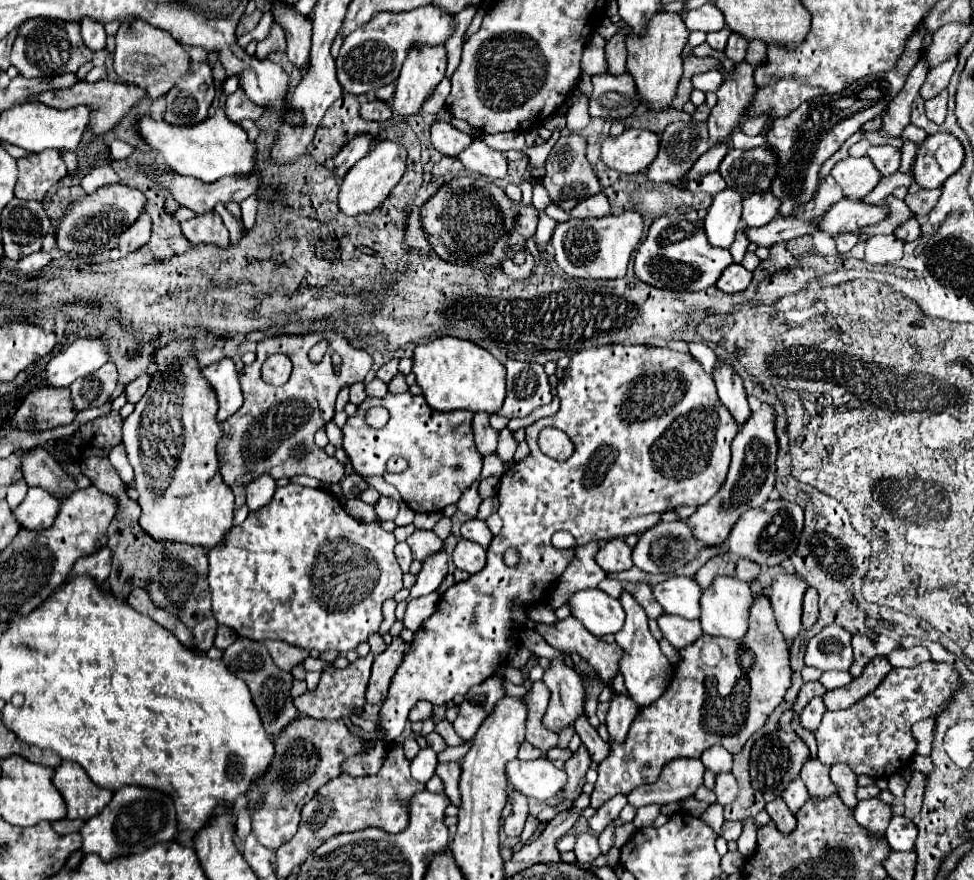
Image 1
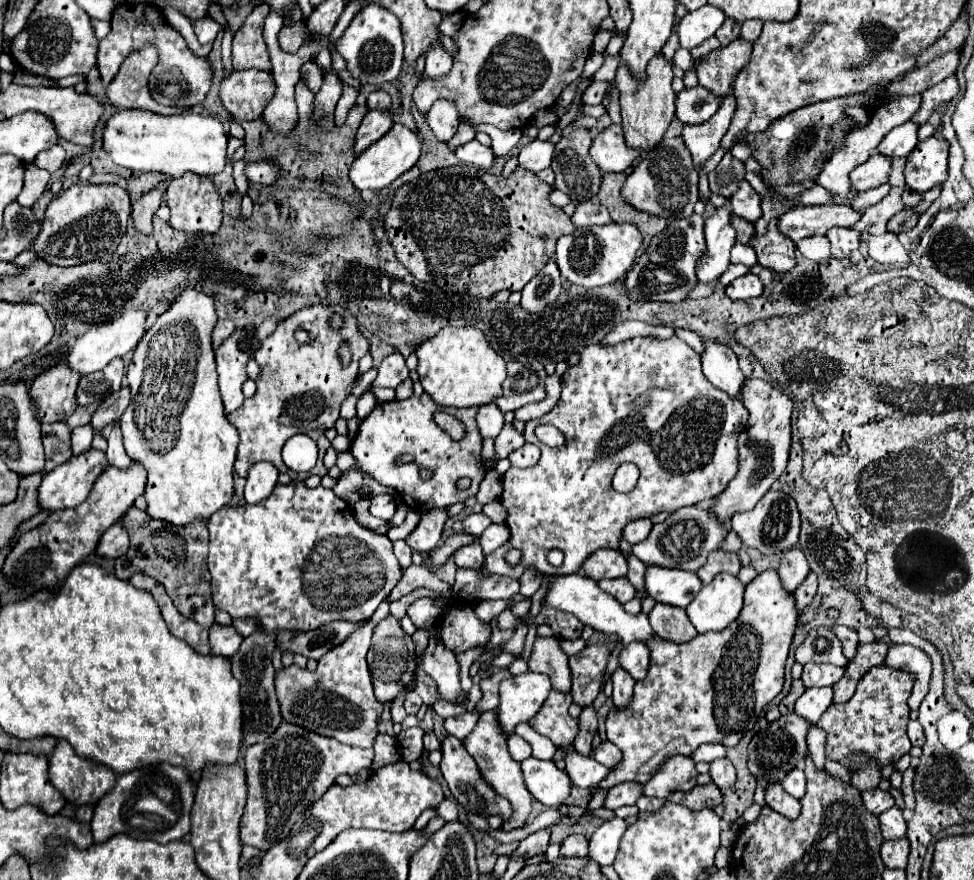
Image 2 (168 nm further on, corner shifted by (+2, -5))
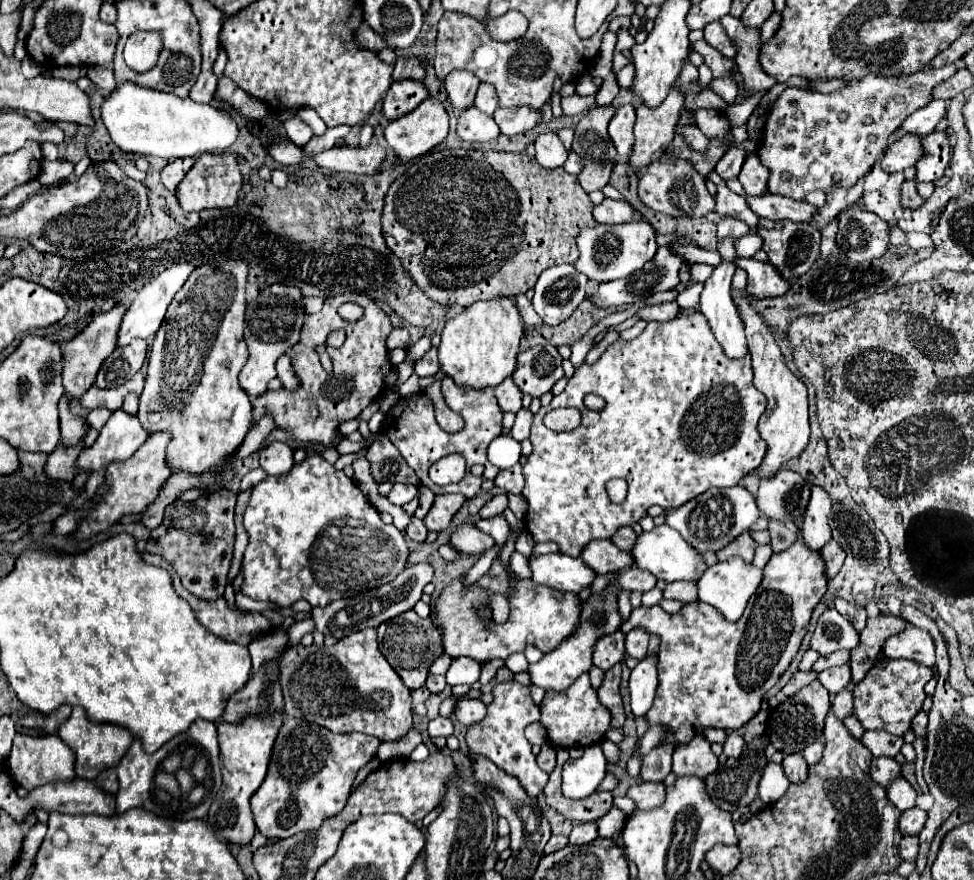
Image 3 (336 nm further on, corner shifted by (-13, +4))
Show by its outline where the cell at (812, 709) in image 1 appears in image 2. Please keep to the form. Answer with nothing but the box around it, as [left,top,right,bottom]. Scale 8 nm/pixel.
[796,688,832,724]

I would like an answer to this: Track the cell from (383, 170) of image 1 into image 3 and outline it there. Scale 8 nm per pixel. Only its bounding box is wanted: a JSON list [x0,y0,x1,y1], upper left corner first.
[385,97,449,165]

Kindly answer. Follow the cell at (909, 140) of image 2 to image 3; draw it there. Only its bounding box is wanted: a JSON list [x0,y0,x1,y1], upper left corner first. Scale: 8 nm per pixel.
[901,101,945,137]

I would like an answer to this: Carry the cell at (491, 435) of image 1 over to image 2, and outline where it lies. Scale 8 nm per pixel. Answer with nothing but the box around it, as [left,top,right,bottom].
[476,402,504,438]

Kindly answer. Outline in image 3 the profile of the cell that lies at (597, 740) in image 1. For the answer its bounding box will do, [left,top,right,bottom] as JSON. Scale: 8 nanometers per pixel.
[593,629,625,673]

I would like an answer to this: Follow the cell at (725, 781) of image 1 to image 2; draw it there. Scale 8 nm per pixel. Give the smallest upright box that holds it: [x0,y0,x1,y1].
[710,758,736,790]

